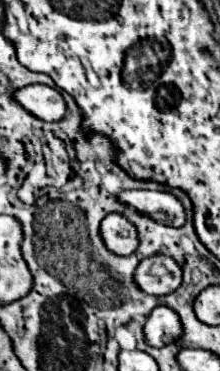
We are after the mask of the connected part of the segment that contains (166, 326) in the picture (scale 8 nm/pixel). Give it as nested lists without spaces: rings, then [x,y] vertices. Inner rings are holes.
[[[155,307],[143,327],[145,339],[153,347],[169,345],[183,337],[183,323],[179,315],[169,307]]]

